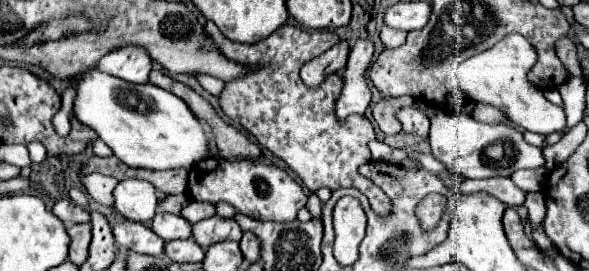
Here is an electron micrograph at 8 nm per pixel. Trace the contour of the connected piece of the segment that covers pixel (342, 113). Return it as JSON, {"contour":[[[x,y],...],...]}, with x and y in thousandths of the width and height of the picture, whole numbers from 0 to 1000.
{"contour":[[[611,144],[594,188],[591,232],[581,269],[581,336],[570,365],[570,439],[577,454],[587,446],[598,417],[618,417],[628,387],[628,328],[621,306],[621,255],[628,240],[635,196],[635,166],[621,144]]]}

